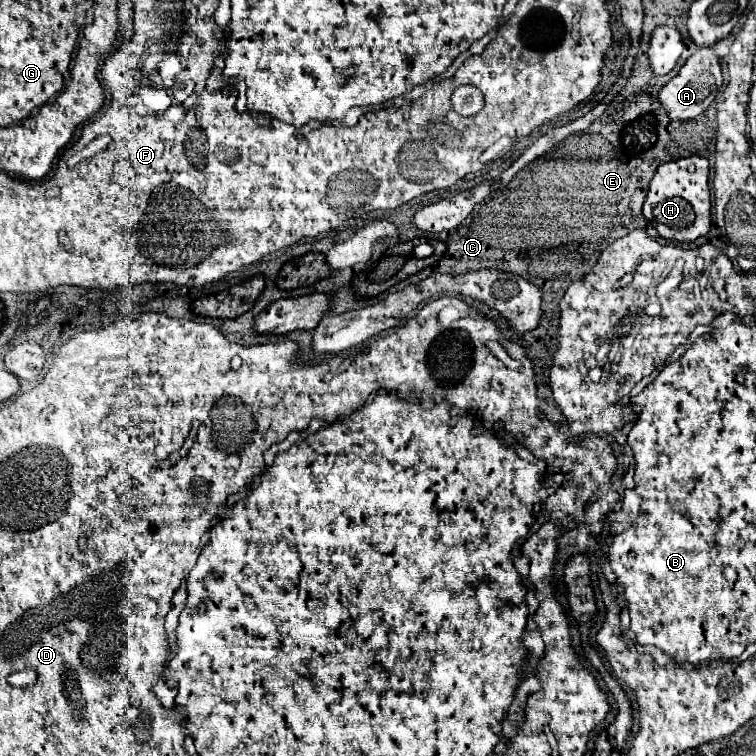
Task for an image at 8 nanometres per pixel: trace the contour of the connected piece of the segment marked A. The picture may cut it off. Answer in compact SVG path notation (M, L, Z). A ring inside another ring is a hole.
M697 48L685 62L685 66L679 70L679 74L673 80L669 80L667 86L661 88L659 102L665 106L671 120L692 120L709 108L721 86L723 86L723 72L719 56L715 54L713 48Z

